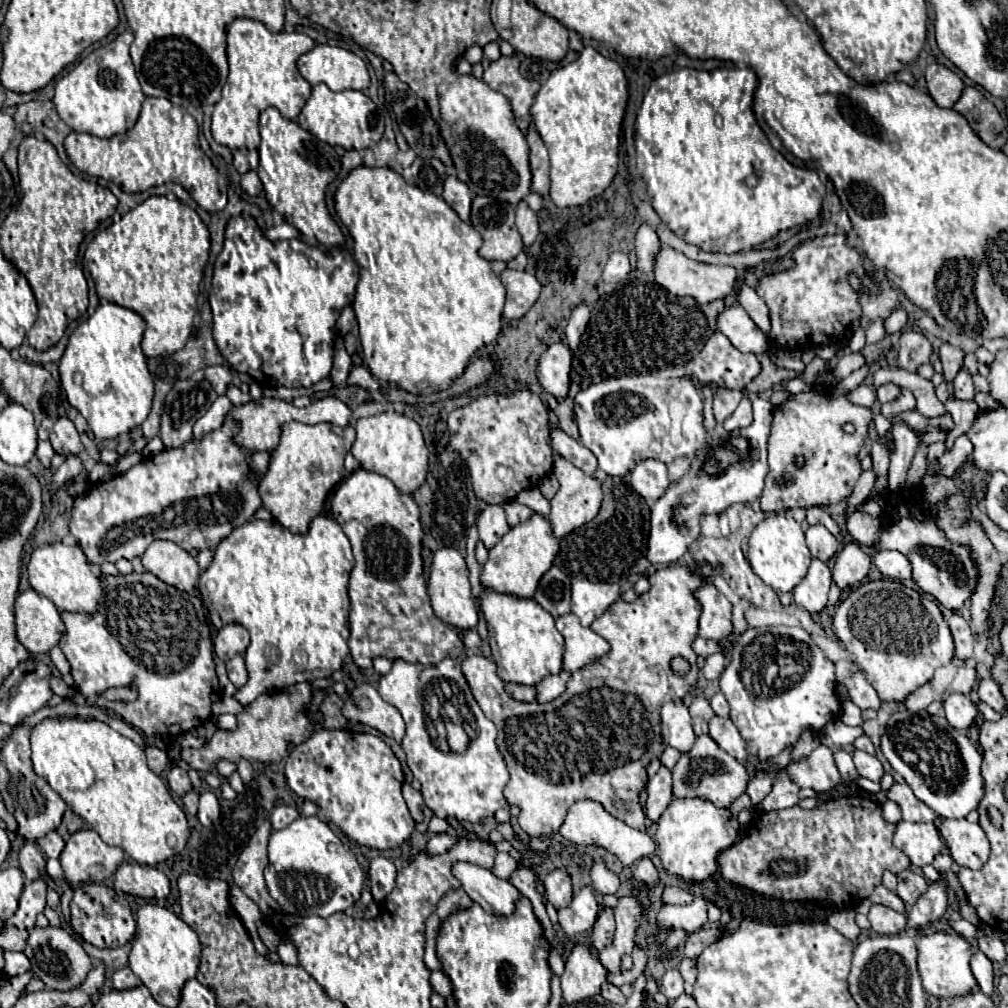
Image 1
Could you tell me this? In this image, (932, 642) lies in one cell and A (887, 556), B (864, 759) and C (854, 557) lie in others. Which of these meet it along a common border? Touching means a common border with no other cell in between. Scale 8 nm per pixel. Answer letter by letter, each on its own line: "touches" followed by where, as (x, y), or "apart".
A: touches (892, 579)
B: apart
C: touches (857, 587)

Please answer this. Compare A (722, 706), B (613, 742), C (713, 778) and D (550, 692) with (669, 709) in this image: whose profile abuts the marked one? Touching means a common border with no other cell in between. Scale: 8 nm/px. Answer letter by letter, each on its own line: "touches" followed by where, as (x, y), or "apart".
A: apart
B: touches (660, 719)
C: touches (692, 745)
D: apart

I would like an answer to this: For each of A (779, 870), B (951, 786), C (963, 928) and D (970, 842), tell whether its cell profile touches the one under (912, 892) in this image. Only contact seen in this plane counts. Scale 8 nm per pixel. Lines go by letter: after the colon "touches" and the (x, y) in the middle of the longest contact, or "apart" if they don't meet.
A: touches (904, 870)
B: apart
C: apart
D: apart

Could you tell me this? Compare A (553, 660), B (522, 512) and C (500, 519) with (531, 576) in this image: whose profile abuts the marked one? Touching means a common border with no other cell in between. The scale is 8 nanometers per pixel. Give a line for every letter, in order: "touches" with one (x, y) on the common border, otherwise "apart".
A: touches (506, 592)
B: touches (522, 521)
C: touches (499, 539)

